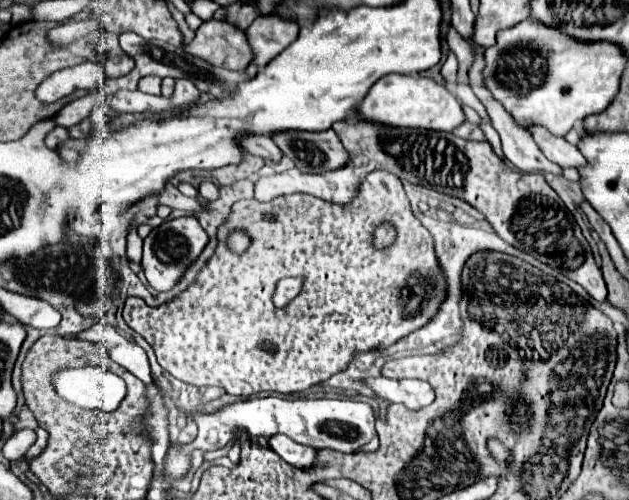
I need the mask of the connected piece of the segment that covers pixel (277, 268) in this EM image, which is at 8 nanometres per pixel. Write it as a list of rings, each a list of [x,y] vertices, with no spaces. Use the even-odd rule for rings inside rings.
[[[372,171],[362,183],[360,183],[360,189],[358,189],[358,195],[354,197],[352,203],[348,205],[336,205],[336,203],[328,203],[328,201],[322,201],[318,197],[312,197],[312,195],[300,195],[300,193],[294,193],[294,195],[284,195],[284,197],[276,197],[268,203],[260,203],[256,199],[250,199],[250,201],[238,201],[236,207],[232,209],[232,215],[228,219],[226,225],[220,227],[218,231],[218,249],[214,253],[214,257],[210,259],[210,263],[200,271],[198,279],[194,285],[190,285],[180,297],[176,297],[174,301],[168,303],[168,307],[148,307],[140,297],[128,297],[126,299],[126,307],[124,307],[124,321],[136,331],[140,333],[150,345],[152,349],[156,351],[156,357],[158,357],[158,363],[162,365],[162,369],[166,369],[170,375],[174,375],[176,379],[184,381],[184,383],[196,386],[218,386],[222,387],[226,393],[230,395],[236,395],[236,397],[252,397],[260,391],[278,391],[278,393],[294,393],[294,391],[302,391],[306,387],[312,387],[316,383],[322,383],[326,379],[332,377],[332,373],[338,373],[338,371],[344,371],[348,367],[348,363],[352,361],[354,355],[358,353],[366,353],[366,351],[374,351],[374,349],[386,349],[388,345],[394,345],[396,341],[400,341],[402,337],[414,333],[416,329],[424,327],[426,323],[430,323],[436,313],[440,311],[440,305],[444,303],[448,295],[448,283],[446,283],[446,277],[444,277],[444,271],[442,267],[438,265],[438,259],[436,259],[436,253],[434,253],[434,239],[430,235],[430,231],[414,217],[412,209],[410,209],[410,201],[404,193],[404,187],[400,183],[400,179],[388,171]],[[272,213],[272,219],[266,219],[266,215]],[[384,223],[390,223],[396,231],[396,239],[392,241],[390,247],[384,247],[384,249],[376,249],[374,247],[374,231],[376,227],[384,225]],[[234,231],[240,231],[240,233],[246,233],[250,237],[250,247],[238,255],[238,253],[232,253],[226,245],[226,239],[230,233]],[[288,271],[296,277],[296,275],[302,275],[306,277],[304,279],[304,285],[302,285],[302,291],[300,295],[288,305],[288,309],[278,309],[274,303],[272,303],[272,295],[274,295],[274,289],[276,289],[276,283],[282,279],[282,277],[288,277]],[[262,343],[270,343],[274,345],[274,351],[264,351],[260,345]]]

